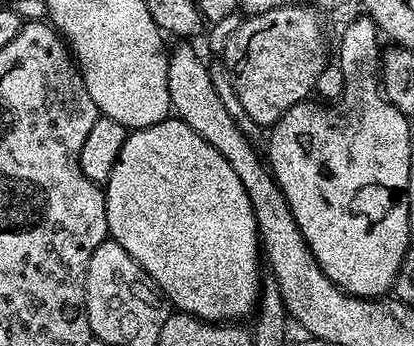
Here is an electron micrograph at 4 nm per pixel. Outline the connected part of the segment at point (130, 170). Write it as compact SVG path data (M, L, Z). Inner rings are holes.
M177 116L166 118L160 124L152 124L143 130L132 130L127 133L124 144L118 153L118 161L115 162L110 178L104 184L106 195L106 215L108 216L109 237L140 264L142 271L154 281L154 285L162 292L162 297L170 303L175 311L191 314L194 318L201 318L204 322L215 324L234 324L239 320L249 319L255 313L258 305L260 273L258 274L258 262L260 266L260 243L258 241L258 225L256 216L252 212L252 204L248 200L248 192L244 192L244 184L240 184L240 176L228 168L228 160L212 148L188 124L184 124Z

